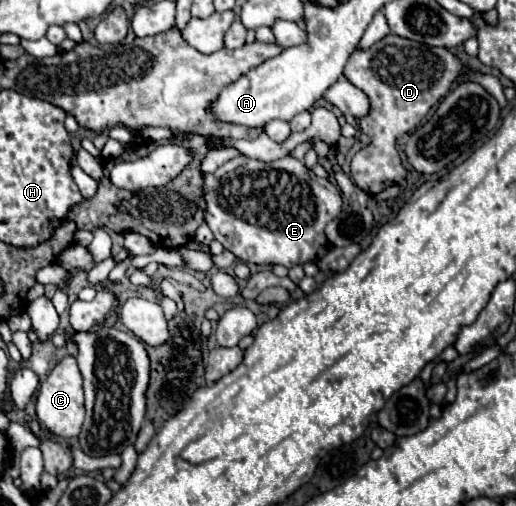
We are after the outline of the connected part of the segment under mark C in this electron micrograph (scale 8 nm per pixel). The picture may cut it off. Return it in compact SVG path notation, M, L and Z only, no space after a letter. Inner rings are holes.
M72 356L62 358L60 364L56 364L56 368L40 384L36 414L38 414L38 422L60 438L76 438L80 434L84 422L84 392L82 392L82 376Z

